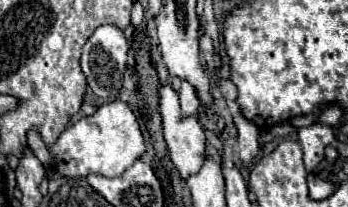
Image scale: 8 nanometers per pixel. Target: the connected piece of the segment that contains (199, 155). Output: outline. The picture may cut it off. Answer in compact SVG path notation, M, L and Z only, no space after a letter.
M160 87L160 113L172 163L186 181L190 173L198 173L206 159L204 129L194 117L180 119L180 103L172 87Z

